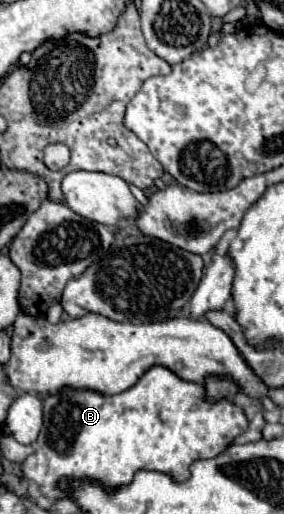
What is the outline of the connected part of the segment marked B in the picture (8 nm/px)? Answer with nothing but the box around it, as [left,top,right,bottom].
[20,366,248,498]

